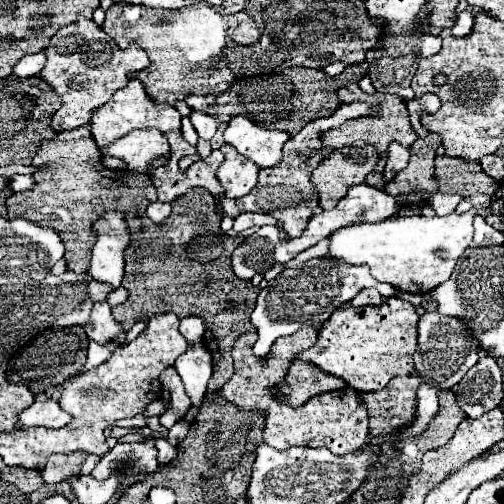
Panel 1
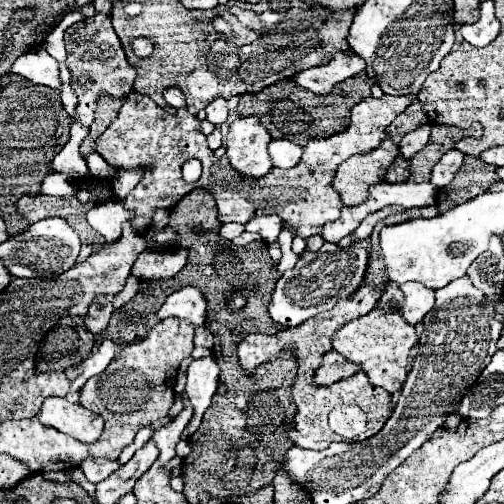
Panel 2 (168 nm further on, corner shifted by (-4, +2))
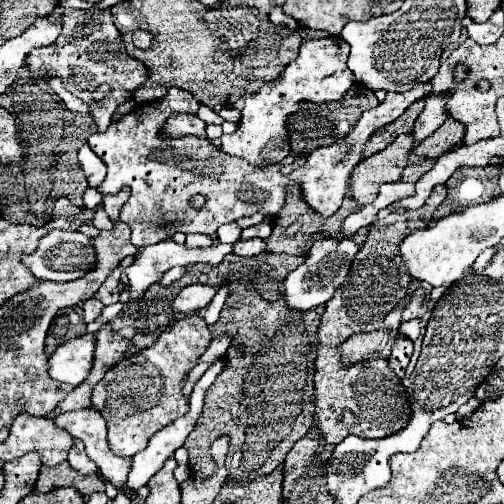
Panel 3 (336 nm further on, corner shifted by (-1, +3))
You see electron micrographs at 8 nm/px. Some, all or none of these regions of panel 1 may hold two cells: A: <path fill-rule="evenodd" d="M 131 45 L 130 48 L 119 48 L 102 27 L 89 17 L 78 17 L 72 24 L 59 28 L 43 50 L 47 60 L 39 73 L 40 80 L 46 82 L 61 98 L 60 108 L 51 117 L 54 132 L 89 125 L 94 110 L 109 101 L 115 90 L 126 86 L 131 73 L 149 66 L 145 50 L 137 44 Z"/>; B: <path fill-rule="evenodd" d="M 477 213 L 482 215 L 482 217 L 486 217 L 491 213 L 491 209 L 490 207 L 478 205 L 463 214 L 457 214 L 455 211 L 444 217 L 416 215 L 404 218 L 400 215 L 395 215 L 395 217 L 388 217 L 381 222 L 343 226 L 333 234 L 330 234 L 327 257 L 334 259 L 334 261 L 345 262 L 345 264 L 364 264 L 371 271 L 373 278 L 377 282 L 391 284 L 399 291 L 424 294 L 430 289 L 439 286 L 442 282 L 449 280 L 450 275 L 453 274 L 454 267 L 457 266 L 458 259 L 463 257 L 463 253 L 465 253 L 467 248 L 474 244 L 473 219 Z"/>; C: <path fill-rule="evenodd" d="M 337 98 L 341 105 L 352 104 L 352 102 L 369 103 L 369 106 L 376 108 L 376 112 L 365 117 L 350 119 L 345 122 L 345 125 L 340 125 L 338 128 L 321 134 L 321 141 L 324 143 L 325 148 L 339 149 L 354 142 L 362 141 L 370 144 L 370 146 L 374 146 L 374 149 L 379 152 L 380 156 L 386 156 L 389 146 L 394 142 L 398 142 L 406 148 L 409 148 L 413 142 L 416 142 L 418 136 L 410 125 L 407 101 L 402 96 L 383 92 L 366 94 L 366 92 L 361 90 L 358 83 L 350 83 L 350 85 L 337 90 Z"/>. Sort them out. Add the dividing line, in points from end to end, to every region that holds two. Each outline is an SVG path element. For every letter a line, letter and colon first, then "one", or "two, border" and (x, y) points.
A: one
B: one
C: one

